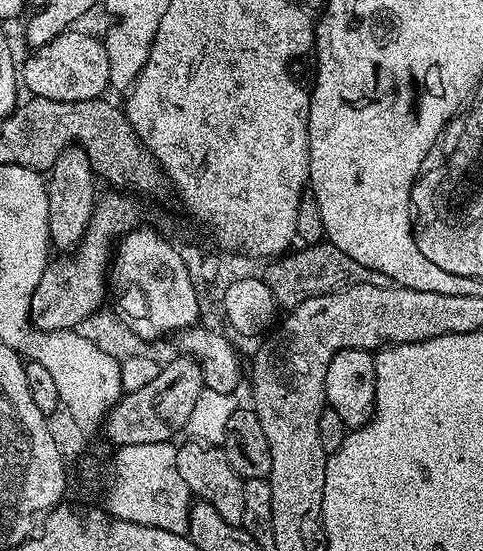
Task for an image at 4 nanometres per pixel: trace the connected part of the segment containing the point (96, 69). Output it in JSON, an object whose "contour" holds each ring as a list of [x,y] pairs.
{"contour":[[[68,29],[32,52],[33,56],[20,68],[19,79],[33,97],[47,97],[51,101],[91,101],[102,98],[109,87],[109,66],[104,42],[85,31]]]}

